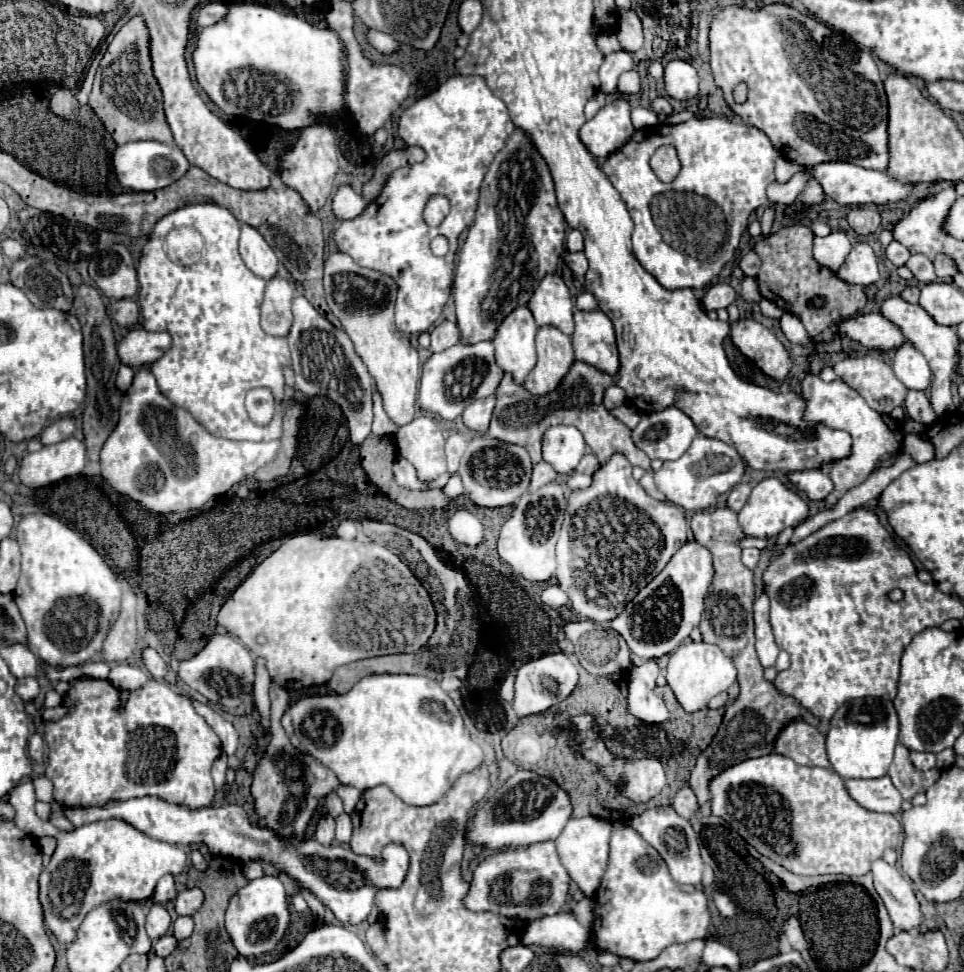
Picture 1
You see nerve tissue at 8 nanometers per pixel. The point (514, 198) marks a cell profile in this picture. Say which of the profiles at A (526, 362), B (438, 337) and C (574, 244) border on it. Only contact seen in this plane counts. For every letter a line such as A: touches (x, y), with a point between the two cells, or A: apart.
A: touches (505, 316)
B: touches (458, 328)
C: touches (564, 240)

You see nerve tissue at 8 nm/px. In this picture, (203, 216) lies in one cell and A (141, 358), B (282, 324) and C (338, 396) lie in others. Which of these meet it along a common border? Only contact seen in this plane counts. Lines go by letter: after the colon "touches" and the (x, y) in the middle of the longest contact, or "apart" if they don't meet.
A: touches (159, 332)
B: touches (259, 316)
C: touches (289, 350)

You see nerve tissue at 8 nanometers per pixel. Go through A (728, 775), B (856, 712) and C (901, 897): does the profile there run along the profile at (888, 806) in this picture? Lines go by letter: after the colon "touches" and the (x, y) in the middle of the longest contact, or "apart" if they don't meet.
A: touches (863, 806)
B: touches (865, 778)
C: apart

